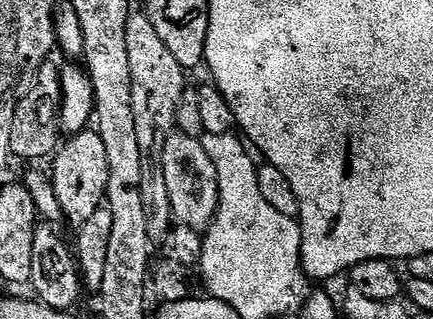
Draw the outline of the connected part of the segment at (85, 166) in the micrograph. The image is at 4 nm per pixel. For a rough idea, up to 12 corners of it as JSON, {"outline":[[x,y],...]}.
{"outline":[[97,130],[53,156],[63,220],[77,229],[106,202],[108,153]]}

